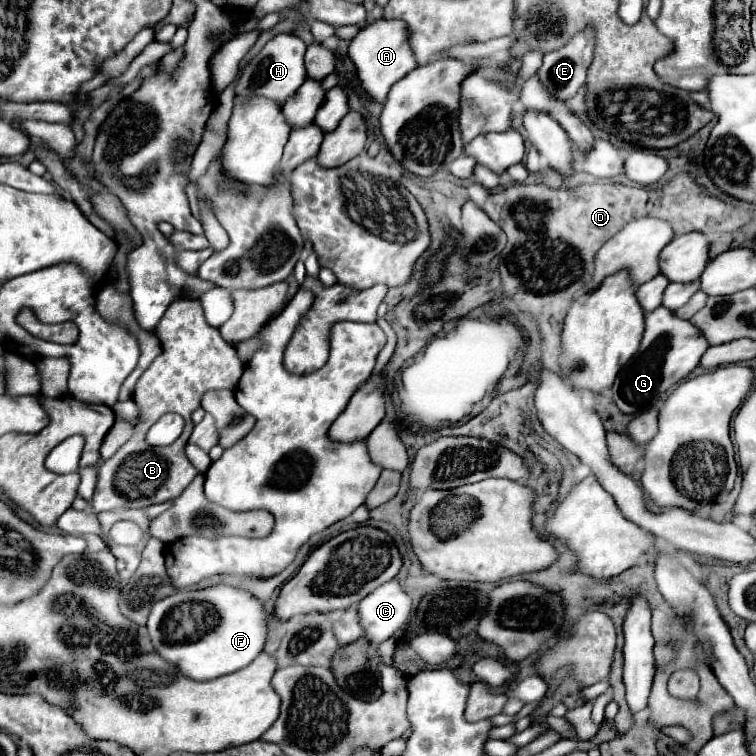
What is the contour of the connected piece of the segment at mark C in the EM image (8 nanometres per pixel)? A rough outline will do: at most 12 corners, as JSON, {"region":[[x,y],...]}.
{"region":[[398,580],[358,604],[372,650],[404,628],[412,598]]}

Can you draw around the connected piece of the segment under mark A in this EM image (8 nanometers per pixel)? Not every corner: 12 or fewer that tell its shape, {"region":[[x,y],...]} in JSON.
{"region":[[380,18],[350,42],[362,88],[384,102],[418,66],[404,20]]}

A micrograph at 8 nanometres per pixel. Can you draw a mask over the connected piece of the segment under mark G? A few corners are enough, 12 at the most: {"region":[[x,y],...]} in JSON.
{"region":[[660,306],[622,368],[614,400],[650,410],[698,364],[698,326]]}

